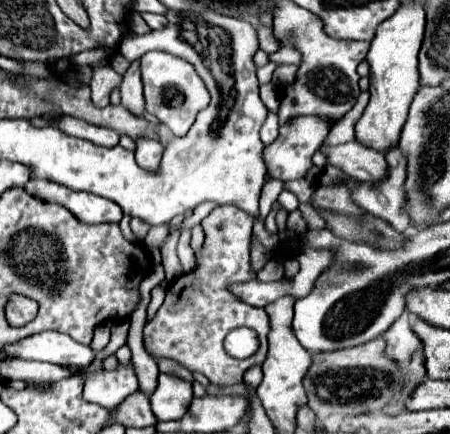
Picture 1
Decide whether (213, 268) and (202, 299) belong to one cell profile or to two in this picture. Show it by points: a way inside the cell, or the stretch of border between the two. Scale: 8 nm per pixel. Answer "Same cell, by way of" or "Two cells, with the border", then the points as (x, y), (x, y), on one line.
Same cell, by way of (196, 292)

